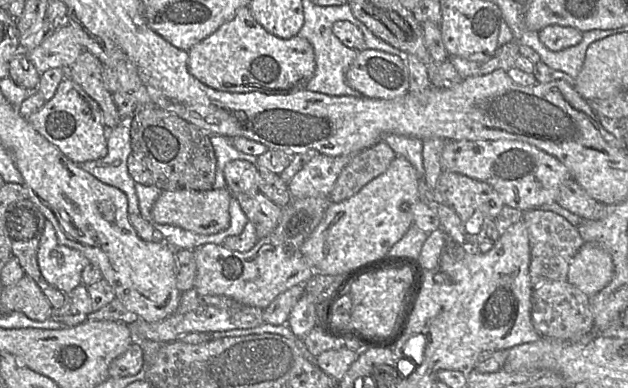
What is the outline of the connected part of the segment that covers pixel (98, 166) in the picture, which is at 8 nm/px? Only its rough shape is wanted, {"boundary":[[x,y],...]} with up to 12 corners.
{"boundary":[[129,119],[106,128],[108,153],[78,166],[125,193],[129,214],[140,215]]}

